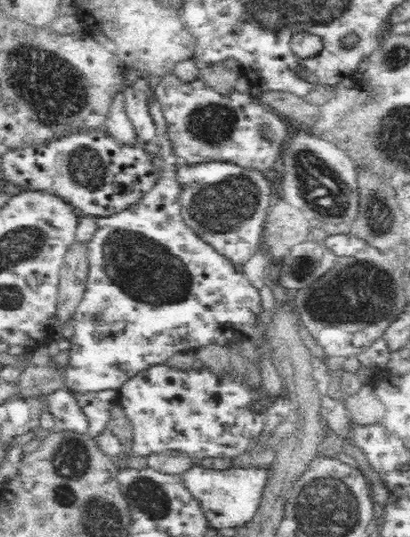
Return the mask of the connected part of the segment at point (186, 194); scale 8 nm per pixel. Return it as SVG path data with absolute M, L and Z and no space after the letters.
M210 161L197 165L200 167L186 167L186 165L176 167L176 183L180 185L180 195L178 195L180 215L184 223L194 231L195 235L198 235L199 239L202 239L202 242L209 244L234 265L245 265L253 254L253 249L262 242L261 232L264 229L265 218L276 199L275 178L231 163Z

